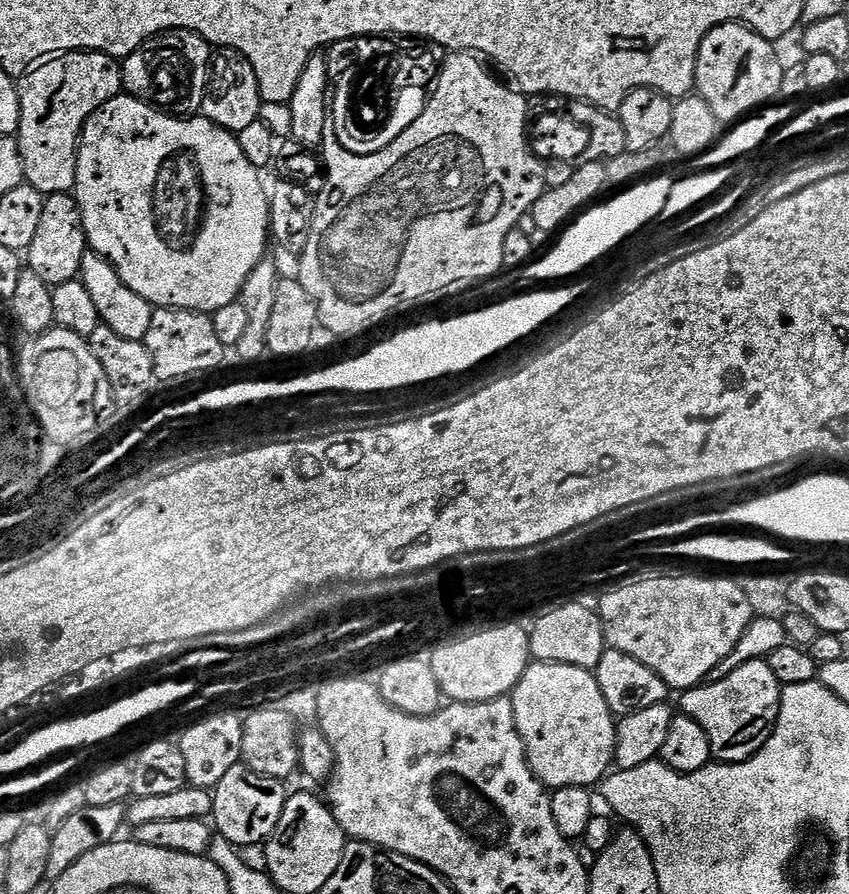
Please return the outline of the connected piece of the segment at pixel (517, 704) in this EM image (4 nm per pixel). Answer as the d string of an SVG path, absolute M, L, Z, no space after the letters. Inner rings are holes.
M532 662L512 689L510 699L518 734L522 734L522 742L528 751L528 765L545 788L555 790L578 786L591 789L609 775L616 758L618 720L612 715L610 706L606 706L606 698L602 696L602 686L598 686L595 671L569 664Z

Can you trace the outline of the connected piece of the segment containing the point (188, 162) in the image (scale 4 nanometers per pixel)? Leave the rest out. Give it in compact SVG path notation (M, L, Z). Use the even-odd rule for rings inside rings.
M121 94L113 100L107 100L101 108L84 124L80 134L80 142L76 149L76 186L74 195L76 205L80 208L84 234L88 238L88 248L99 254L104 260L109 260L114 270L134 290L134 294L142 294L146 302L156 308L181 308L191 312L211 314L222 310L222 306L230 306L230 302L239 300L244 291L246 278L265 259L264 252L270 245L270 217L268 215L269 193L266 184L260 181L261 169L252 165L250 158L242 154L239 139L233 133L211 124L203 118L181 118L160 111L158 108L137 100L135 96Z

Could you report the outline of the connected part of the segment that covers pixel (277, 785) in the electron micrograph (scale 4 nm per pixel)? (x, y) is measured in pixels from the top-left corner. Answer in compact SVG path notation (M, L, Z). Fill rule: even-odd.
M243 762L230 766L222 782L218 782L212 792L210 820L215 831L240 850L251 844L263 845L274 834L278 818L282 818L282 810L290 795L289 789L284 787L285 781L258 774L258 770L250 770Z

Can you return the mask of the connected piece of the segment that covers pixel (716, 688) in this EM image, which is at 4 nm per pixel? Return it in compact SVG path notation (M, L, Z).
M767 659L746 662L746 666L738 666L726 678L721 680L712 680L697 684L696 687L687 689L680 700L679 711L683 715L694 718L702 730L706 730L706 738L710 738L712 755L717 761L726 764L740 764L748 760L772 737L772 728L776 724L776 719L780 713L780 693L782 685L778 678L775 677L774 670L771 669Z

